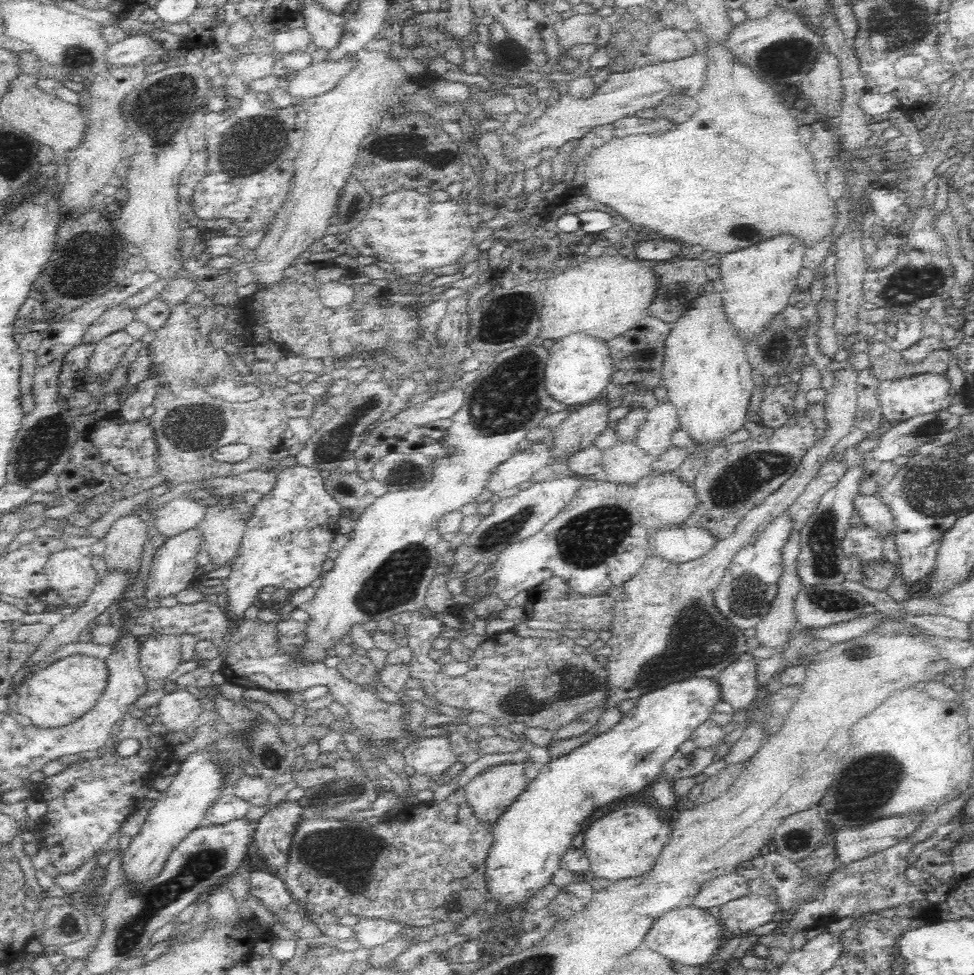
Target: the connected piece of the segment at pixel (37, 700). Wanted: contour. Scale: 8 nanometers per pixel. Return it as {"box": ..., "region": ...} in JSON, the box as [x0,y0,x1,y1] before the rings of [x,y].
{"box":[12,654,110,728],"region":[[[76,654],[42,666],[32,672],[15,690],[12,712],[39,727],[58,728],[85,716],[104,695],[108,687],[110,670],[105,661]]]}

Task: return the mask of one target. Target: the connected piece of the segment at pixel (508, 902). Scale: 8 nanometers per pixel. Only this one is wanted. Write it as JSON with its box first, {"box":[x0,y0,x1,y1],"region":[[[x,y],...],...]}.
{"box":[486,675,720,916],"region":[[[698,675],[672,682],[636,699],[634,708],[610,730],[594,736],[554,761],[546,759],[539,762],[538,776],[532,782],[529,781],[527,789],[518,796],[518,800],[493,824],[494,842],[486,858],[486,887],[491,905],[501,913],[512,916],[526,906],[538,890],[551,884],[552,875],[560,868],[560,857],[570,848],[572,838],[582,830],[582,822],[592,814],[592,810],[626,796],[644,795],[644,790],[654,780],[662,777],[663,767],[674,757],[680,745],[689,740],[698,726],[715,717],[714,709],[720,701],[718,677]]]}

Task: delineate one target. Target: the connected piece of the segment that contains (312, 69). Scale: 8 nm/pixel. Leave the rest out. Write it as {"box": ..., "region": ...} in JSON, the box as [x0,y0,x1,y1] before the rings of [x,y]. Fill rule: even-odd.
{"box":[284,57,353,102],"region":[[[323,57],[314,59],[301,71],[284,75],[284,89],[294,102],[320,96],[334,88],[337,80],[351,69],[353,58],[340,62],[328,62]]]}

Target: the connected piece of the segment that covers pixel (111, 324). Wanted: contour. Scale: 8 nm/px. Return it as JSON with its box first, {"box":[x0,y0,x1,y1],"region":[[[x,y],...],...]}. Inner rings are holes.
{"box":[82,306,135,343],"region":[[[119,306],[102,313],[82,336],[82,343],[97,343],[106,335],[123,330],[134,320],[135,310]]]}

